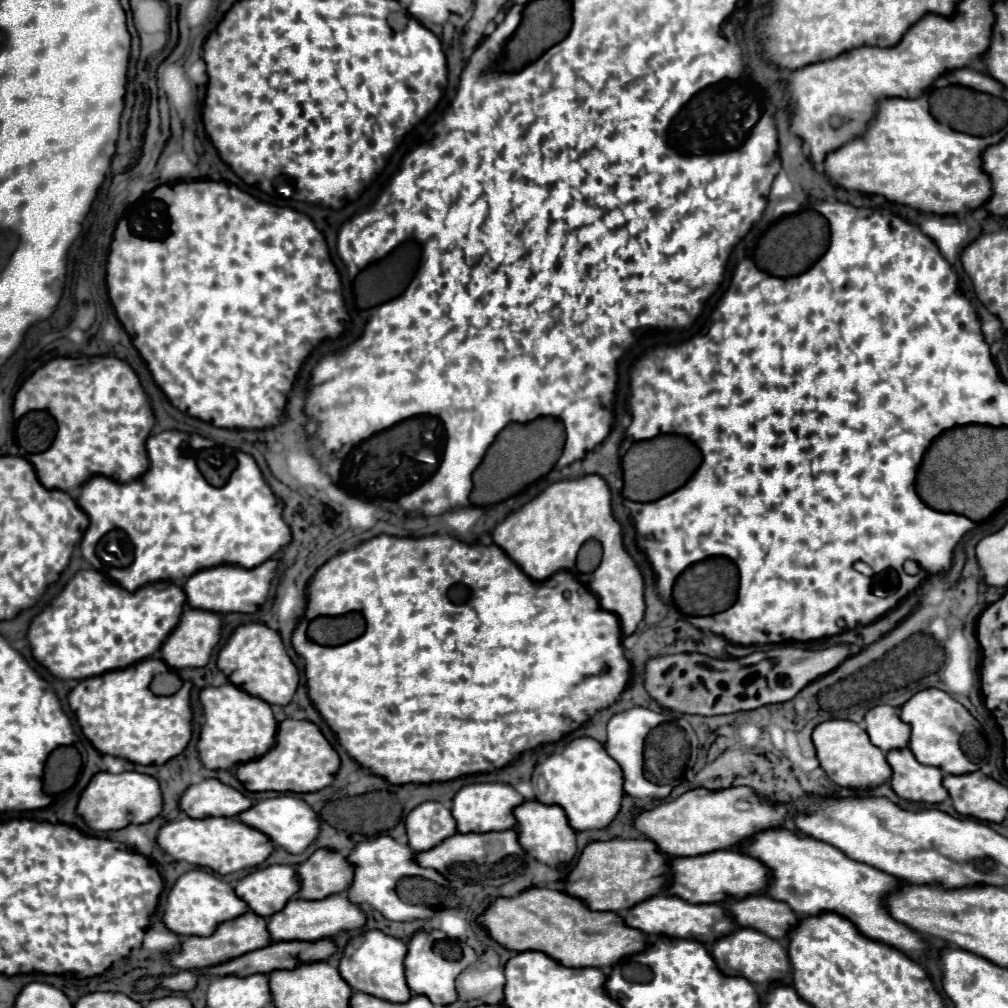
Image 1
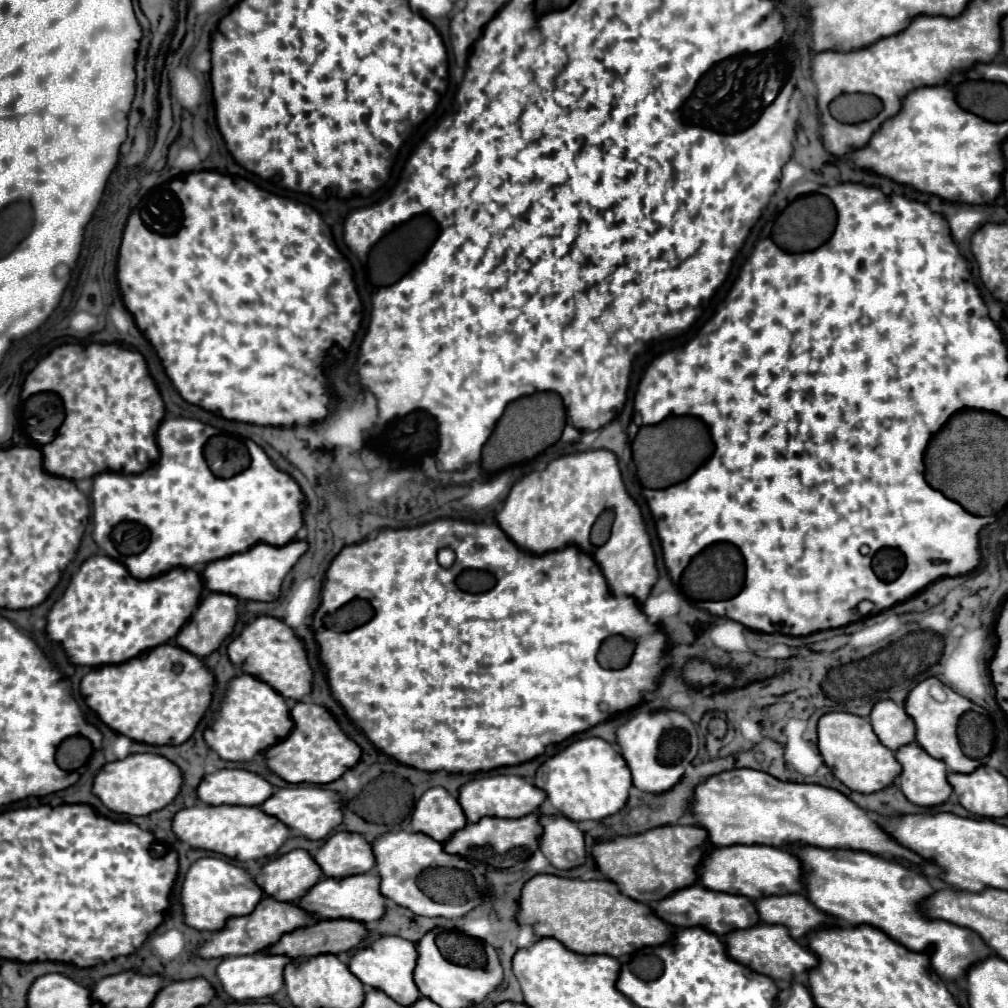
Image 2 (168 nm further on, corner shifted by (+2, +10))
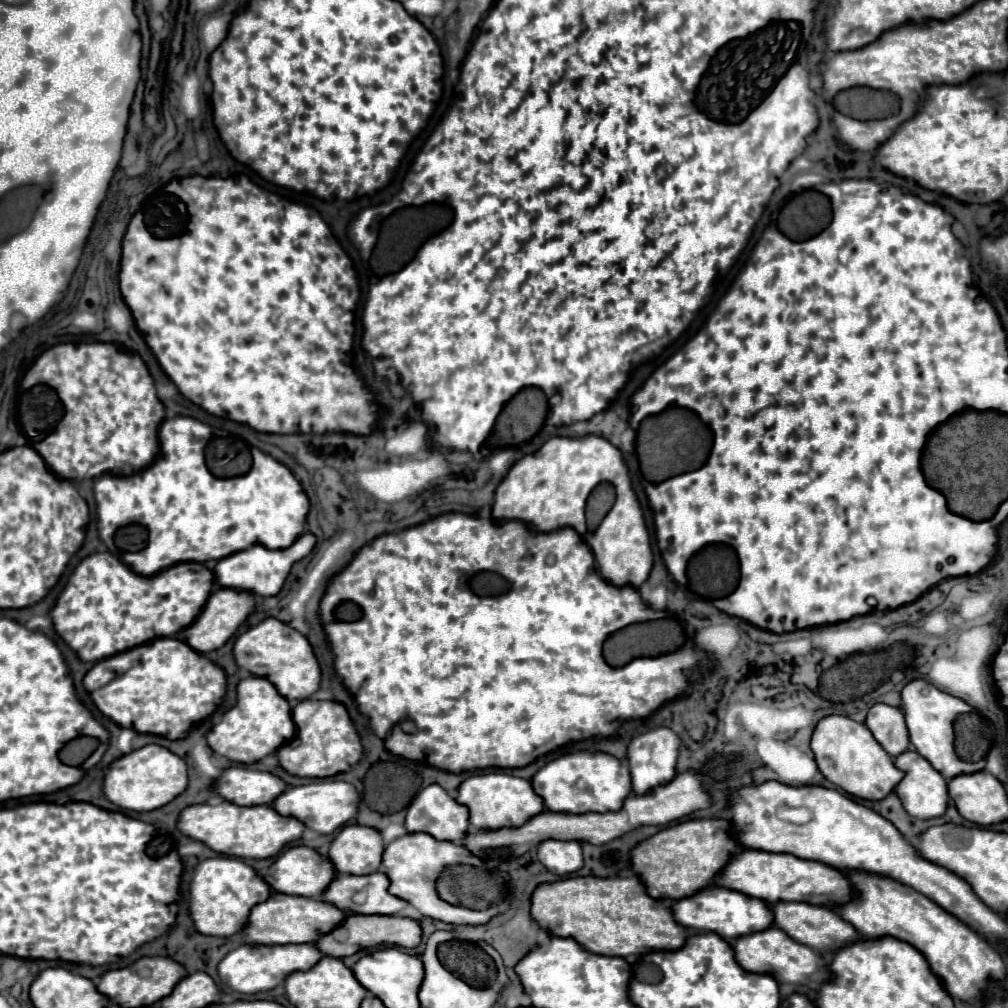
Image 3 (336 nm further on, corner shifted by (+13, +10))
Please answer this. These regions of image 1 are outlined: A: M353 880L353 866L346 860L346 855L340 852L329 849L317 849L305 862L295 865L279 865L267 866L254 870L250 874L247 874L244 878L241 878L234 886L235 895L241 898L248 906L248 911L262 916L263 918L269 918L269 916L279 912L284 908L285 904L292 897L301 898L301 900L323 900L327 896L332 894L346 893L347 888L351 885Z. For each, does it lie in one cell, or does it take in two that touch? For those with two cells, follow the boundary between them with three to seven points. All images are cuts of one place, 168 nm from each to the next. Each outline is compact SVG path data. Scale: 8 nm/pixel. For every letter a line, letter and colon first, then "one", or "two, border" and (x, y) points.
A: two, border (295, 866), (294, 874), (298, 882), (298, 889), (295, 895)

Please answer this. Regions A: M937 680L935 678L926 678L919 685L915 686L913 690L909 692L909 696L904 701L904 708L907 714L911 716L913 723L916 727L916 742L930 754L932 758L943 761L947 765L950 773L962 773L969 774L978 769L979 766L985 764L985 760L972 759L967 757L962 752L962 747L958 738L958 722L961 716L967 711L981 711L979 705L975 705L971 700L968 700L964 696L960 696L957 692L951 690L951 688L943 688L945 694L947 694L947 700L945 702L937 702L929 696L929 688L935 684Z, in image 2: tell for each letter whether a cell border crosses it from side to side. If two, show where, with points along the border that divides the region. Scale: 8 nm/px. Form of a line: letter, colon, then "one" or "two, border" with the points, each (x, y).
A: one

